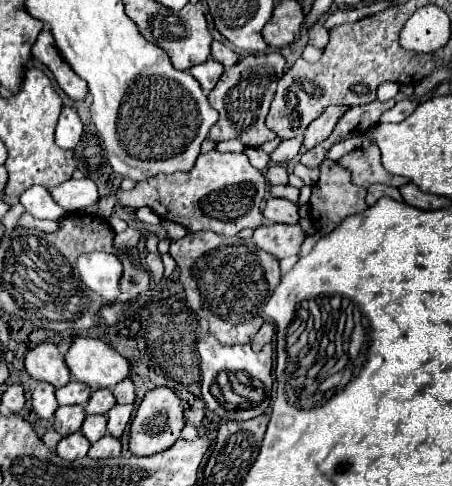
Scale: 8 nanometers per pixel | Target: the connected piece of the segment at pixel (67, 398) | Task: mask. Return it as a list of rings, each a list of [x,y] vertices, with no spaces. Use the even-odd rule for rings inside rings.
[[[70,381],[68,385],[56,389],[58,405],[86,405],[90,399],[90,387],[78,381]]]

